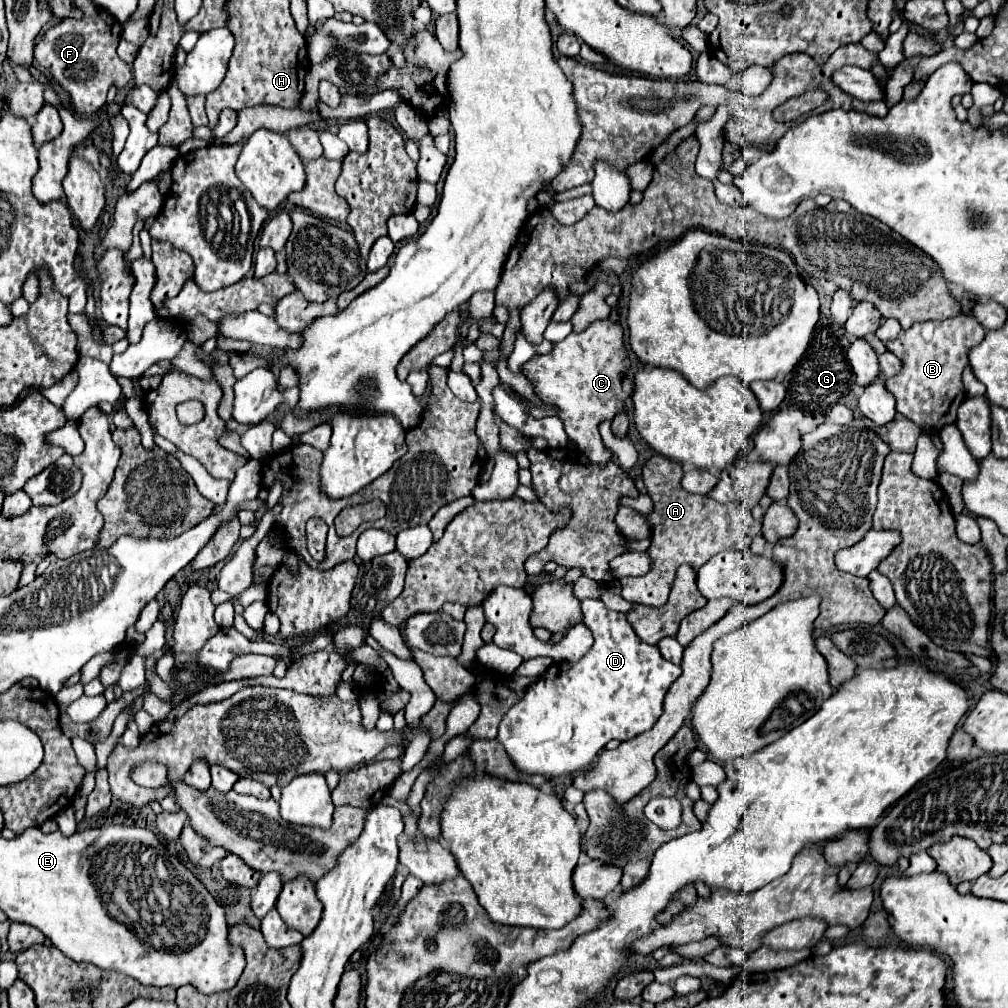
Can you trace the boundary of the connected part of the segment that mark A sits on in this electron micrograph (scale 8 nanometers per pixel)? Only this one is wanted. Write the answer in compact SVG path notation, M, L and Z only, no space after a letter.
M654 455L642 467L642 479L644 479L644 485L648 489L648 495L654 501L654 513L648 515L648 523L652 525L652 547L648 549L648 555L652 557L652 571L646 573L644 577L620 579L620 585L622 585L622 593L620 595L628 603L638 603L638 605L646 605L646 607L662 607L666 603L666 599L668 599L674 575L676 575L676 571L678 571L678 567L682 563L690 563L694 569L698 569L698 567L702 567L702 563L706 563L710 557L714 557L716 553L720 553L724 549L746 549L750 545L750 539L756 533L760 533L758 531L760 527L752 529L758 523L754 523L750 511L742 503L724 505L724 503L718 503L718 501L714 501L710 497L692 495L692 493L684 491L682 485L680 485L680 479L682 479L680 463L674 463L674 461L666 459L666 457Z

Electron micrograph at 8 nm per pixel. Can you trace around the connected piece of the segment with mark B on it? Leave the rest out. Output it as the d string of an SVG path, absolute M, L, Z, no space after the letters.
M956 315L942 321L914 323L896 339L886 341L886 349L902 361L902 369L884 381L896 399L896 411L920 429L940 431L956 421L956 409L964 399L962 371L968 365L966 351L984 339L984 329L970 315Z

